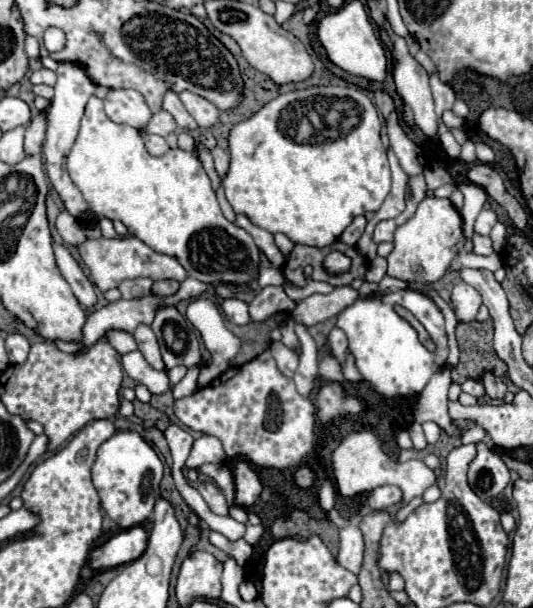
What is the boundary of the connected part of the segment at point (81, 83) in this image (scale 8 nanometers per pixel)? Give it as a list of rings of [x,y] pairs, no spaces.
[[[63,61],[59,63],[59,69],[57,69],[57,83],[55,83],[55,95],[51,99],[51,105],[47,109],[47,137],[45,137],[45,143],[43,143],[43,151],[45,151],[45,159],[47,159],[47,175],[49,175],[49,181],[51,185],[55,187],[55,191],[59,193],[59,197],[63,199],[67,211],[73,215],[73,217],[79,217],[83,211],[87,211],[87,203],[83,201],[79,189],[73,185],[73,181],[69,179],[67,175],[67,167],[65,167],[65,159],[77,139],[77,133],[79,133],[79,121],[83,117],[83,109],[85,109],[85,103],[87,99],[95,93],[95,83],[87,77],[83,65],[75,63],[75,61]]]

